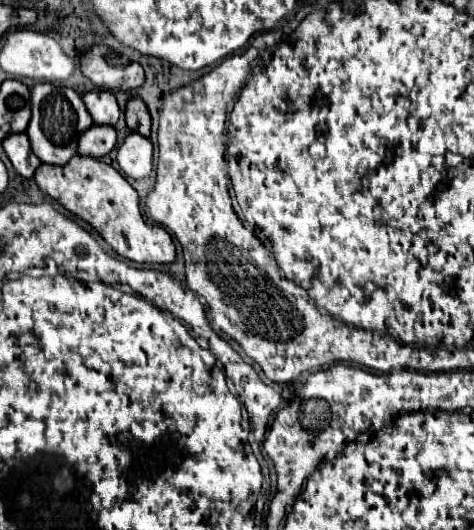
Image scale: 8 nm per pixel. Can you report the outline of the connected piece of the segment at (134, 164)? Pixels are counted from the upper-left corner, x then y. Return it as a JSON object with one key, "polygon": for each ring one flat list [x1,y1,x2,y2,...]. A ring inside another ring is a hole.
{"polygon":[[131,134,125,138,117,152,120,169,131,178,147,178,153,170,154,146,150,140]]}

